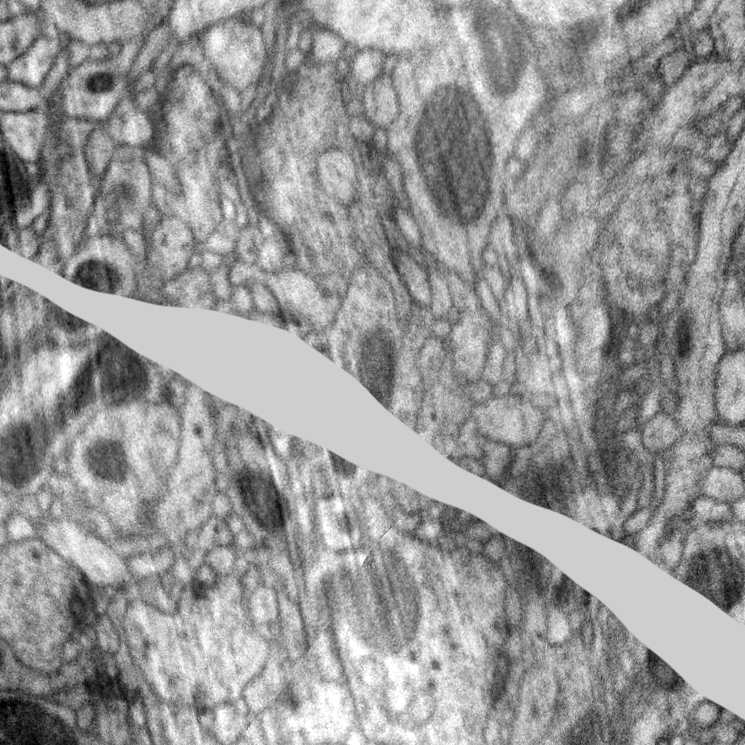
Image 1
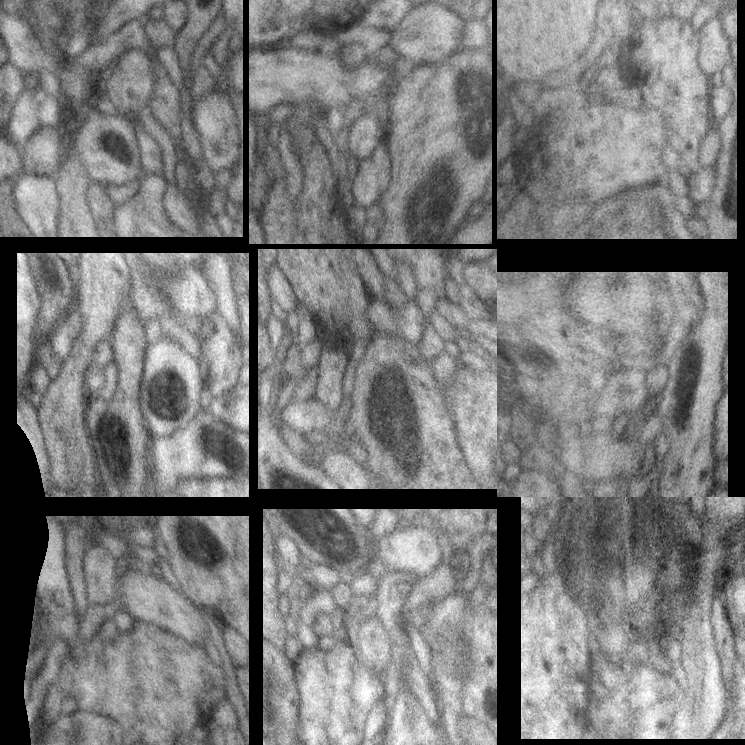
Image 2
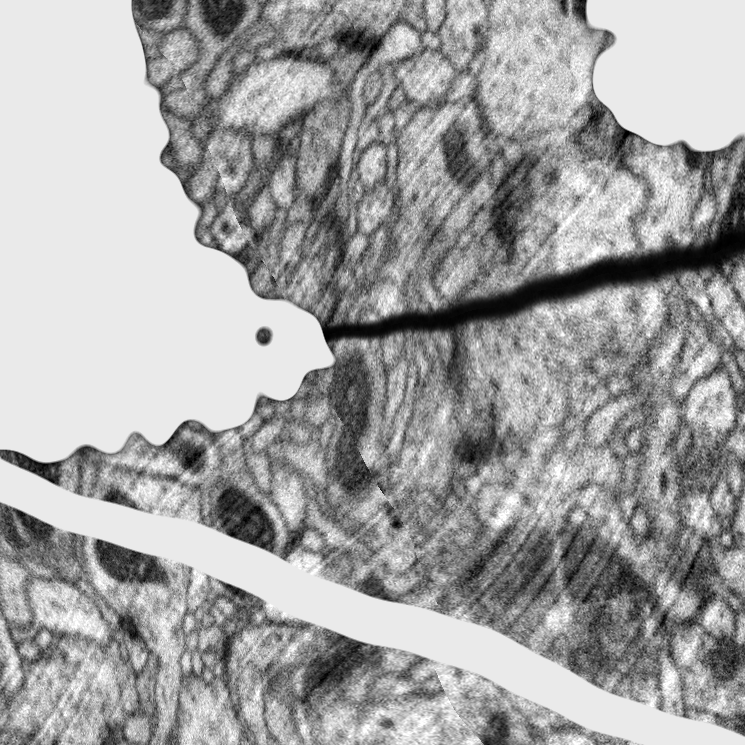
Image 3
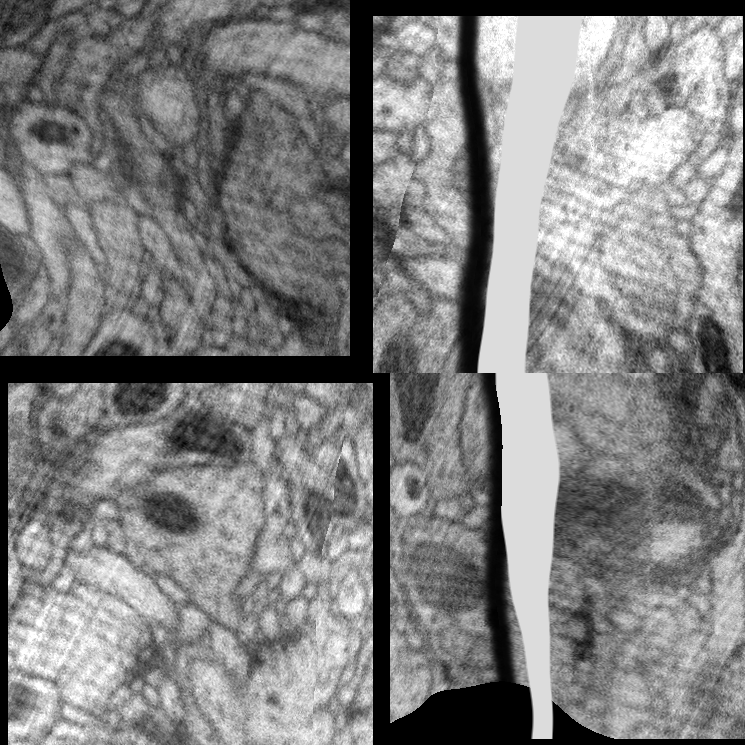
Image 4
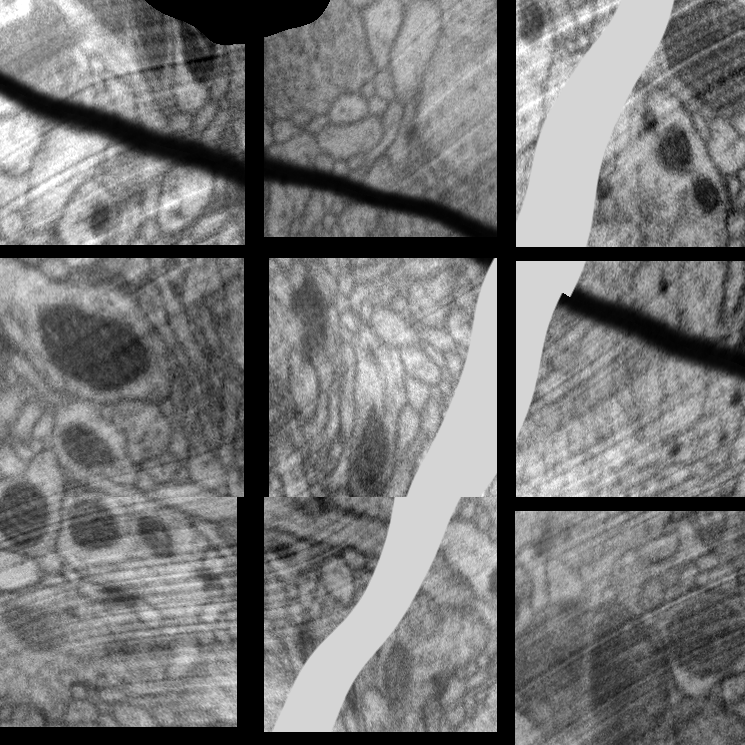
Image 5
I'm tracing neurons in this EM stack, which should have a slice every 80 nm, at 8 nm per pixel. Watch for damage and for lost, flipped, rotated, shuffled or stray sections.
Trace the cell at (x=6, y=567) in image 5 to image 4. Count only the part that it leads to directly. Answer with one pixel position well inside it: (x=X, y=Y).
(x=107, y=570)

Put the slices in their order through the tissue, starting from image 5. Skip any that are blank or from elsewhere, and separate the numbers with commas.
5, 3, 2, 4, 1

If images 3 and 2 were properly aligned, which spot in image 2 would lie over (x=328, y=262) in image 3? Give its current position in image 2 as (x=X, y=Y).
(x=330, y=237)

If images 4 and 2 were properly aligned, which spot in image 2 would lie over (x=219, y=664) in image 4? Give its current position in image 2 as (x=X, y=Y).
(x=271, y=675)

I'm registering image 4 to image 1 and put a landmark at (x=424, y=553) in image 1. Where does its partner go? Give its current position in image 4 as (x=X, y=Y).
(x=478, y=535)

